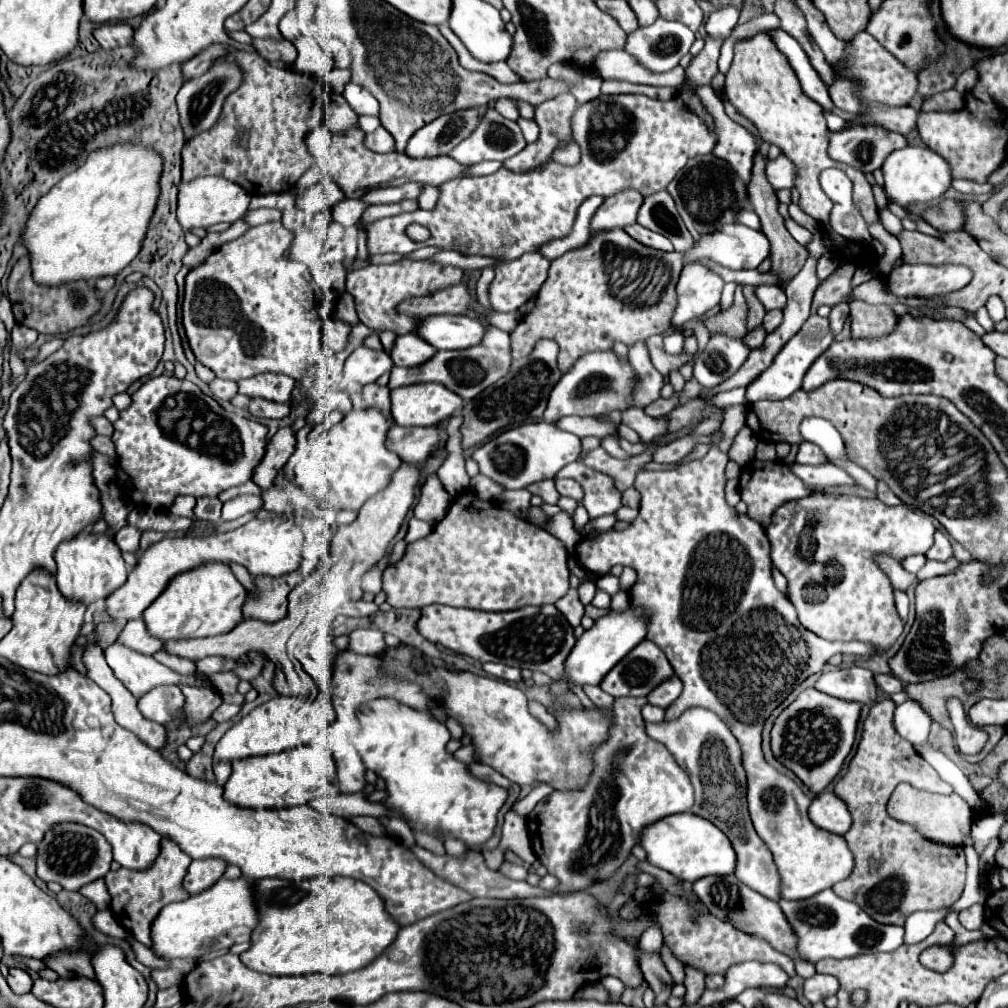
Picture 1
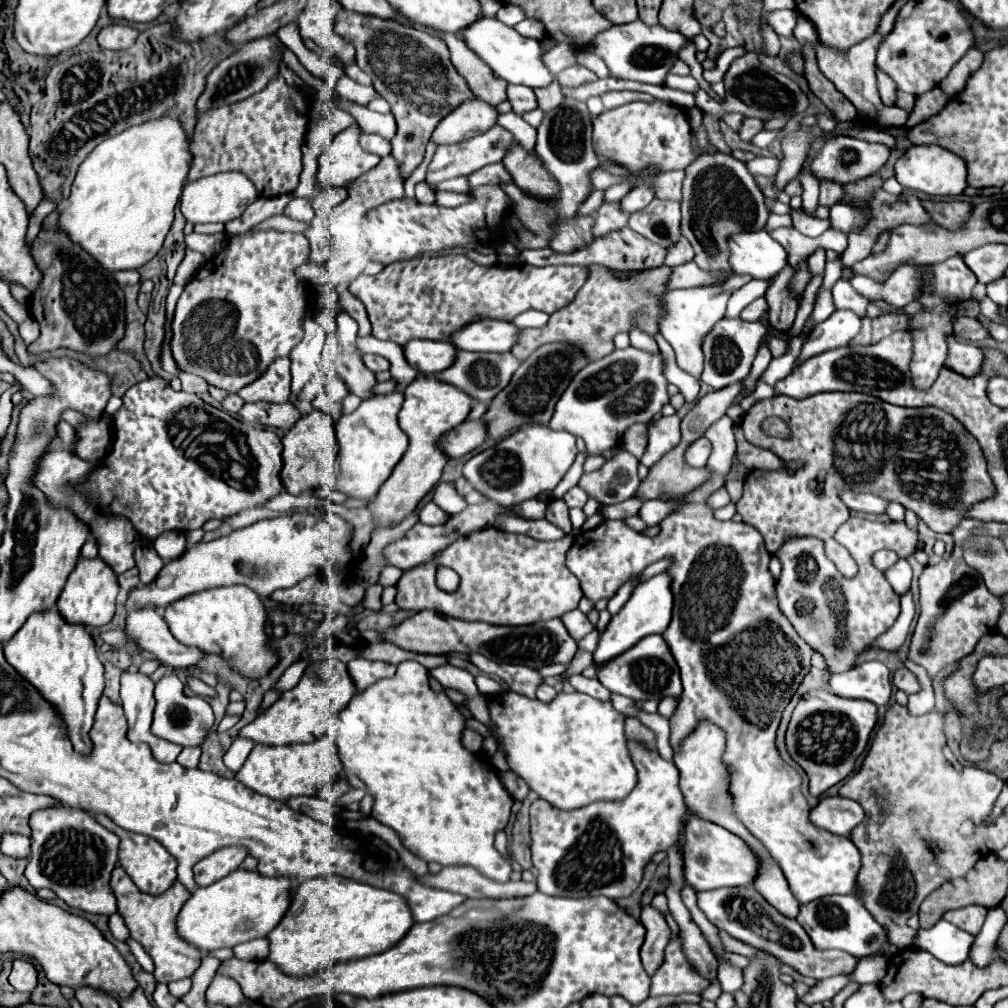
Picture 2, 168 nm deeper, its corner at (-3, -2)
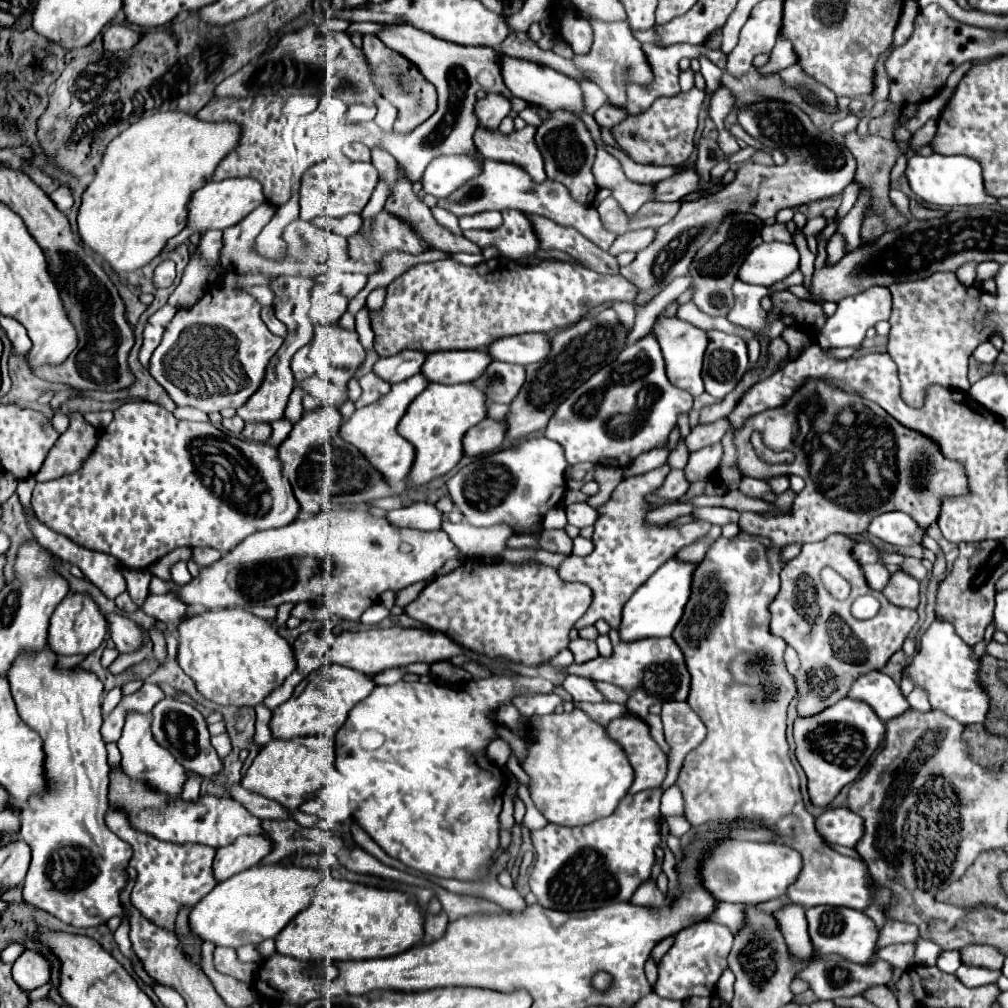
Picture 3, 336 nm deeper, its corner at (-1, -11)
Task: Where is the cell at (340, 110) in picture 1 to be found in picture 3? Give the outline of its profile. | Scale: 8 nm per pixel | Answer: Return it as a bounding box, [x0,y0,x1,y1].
[300,156,378,222]

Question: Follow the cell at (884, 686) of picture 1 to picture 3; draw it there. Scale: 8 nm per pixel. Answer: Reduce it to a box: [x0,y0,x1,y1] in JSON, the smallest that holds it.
[904,622,988,724]

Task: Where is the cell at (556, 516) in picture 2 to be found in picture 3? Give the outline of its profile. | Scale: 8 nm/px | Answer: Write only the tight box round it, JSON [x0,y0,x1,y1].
[540,530,572,554]

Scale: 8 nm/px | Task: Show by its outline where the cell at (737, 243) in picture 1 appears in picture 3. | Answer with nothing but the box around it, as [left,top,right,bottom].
[738,242,800,286]

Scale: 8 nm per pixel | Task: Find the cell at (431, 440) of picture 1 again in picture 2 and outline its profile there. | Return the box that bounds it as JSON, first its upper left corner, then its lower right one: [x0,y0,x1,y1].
[440,419,488,457]

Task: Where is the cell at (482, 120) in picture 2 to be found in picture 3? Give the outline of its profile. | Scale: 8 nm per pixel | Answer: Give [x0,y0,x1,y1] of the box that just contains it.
[474,94,510,130]

